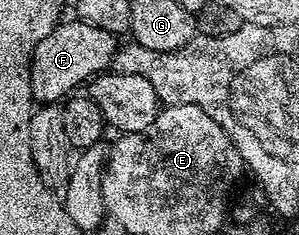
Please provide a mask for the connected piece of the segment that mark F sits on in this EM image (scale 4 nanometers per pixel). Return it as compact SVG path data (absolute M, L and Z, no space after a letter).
M77 20L59 21L51 34L44 36L30 60L30 91L38 104L58 104L73 95L78 85L89 83L99 74L111 69L119 39L104 28L92 28L92 24Z

